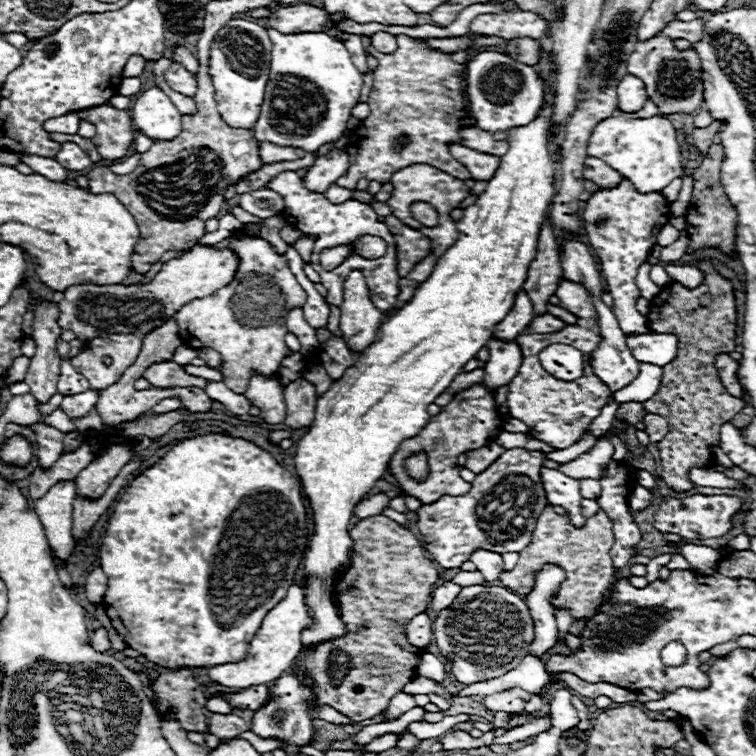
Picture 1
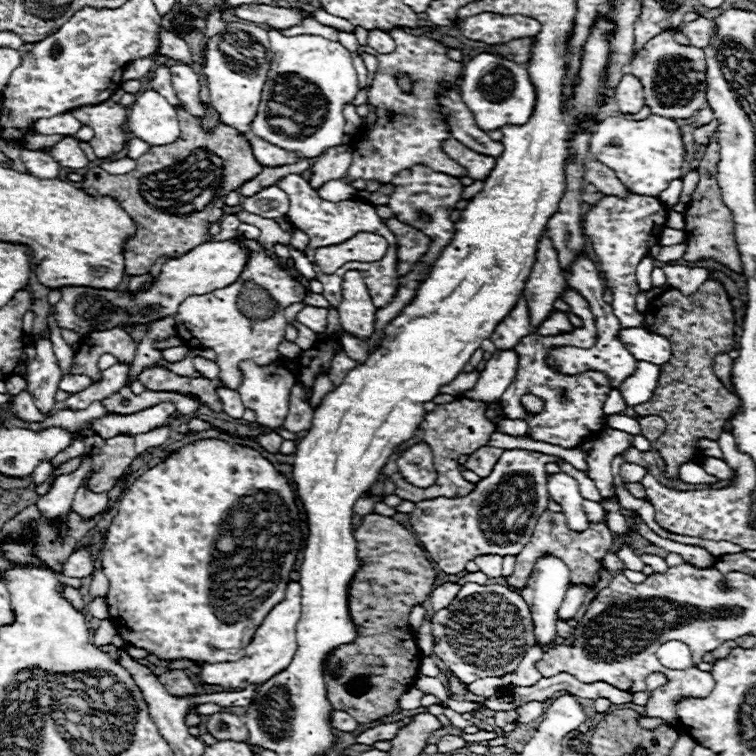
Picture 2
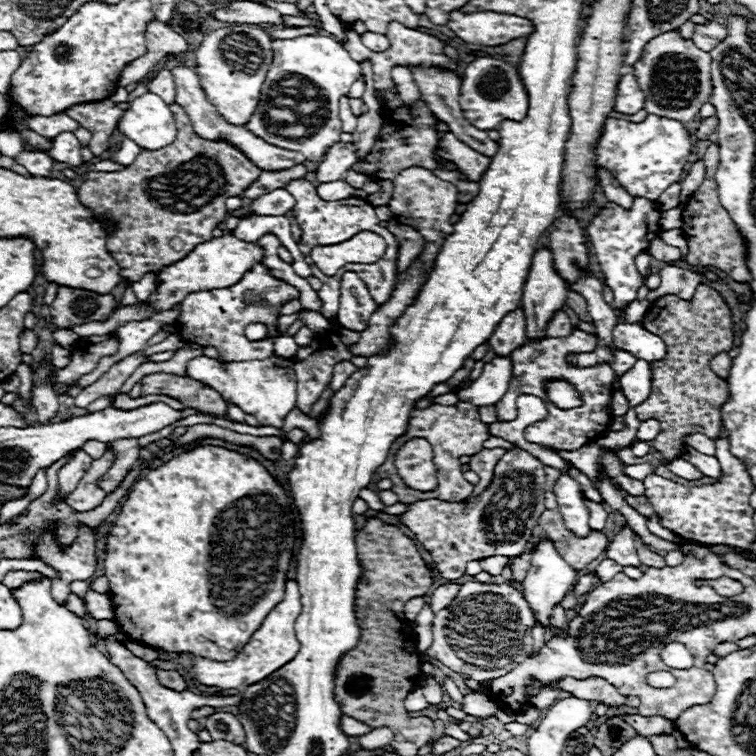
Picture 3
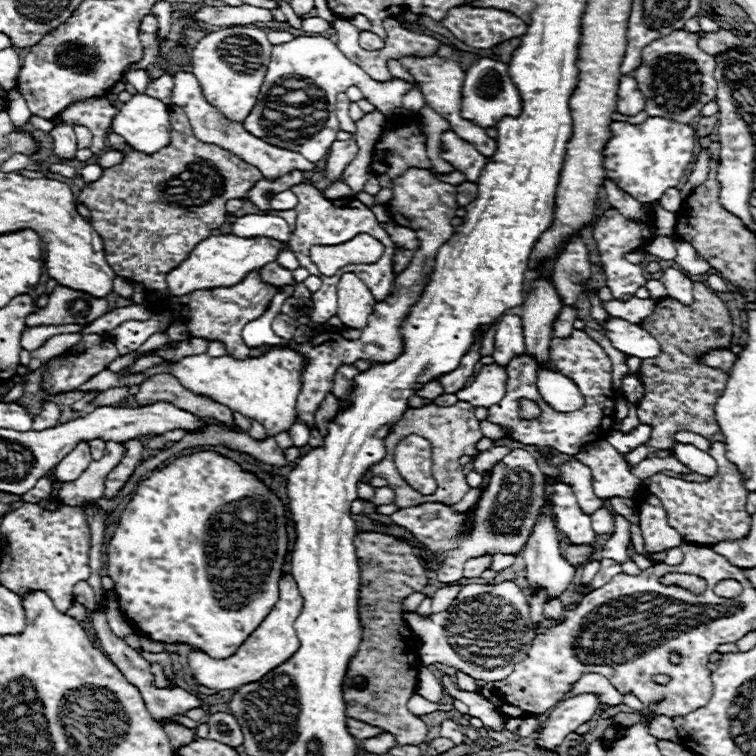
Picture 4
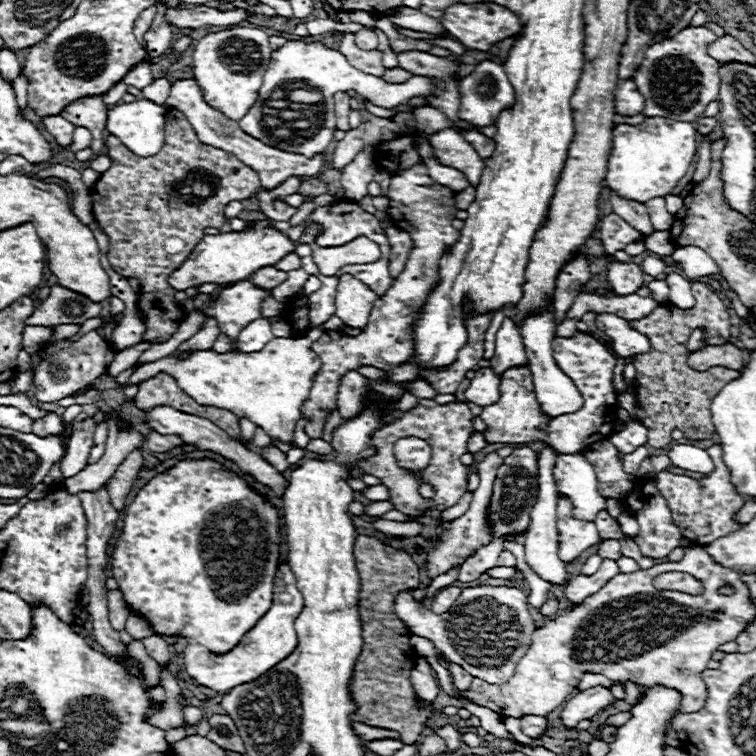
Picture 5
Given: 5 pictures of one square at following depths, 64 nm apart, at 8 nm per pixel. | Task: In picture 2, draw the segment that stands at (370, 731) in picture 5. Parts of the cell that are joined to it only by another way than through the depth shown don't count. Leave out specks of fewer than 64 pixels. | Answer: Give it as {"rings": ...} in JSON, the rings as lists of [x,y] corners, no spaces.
{"rings":[[[332,710],[330,720],[332,720],[332,726],[334,726],[334,728],[344,730],[344,732],[350,732],[350,730],[358,728],[358,722],[356,722],[350,714],[346,714],[346,712],[342,712],[342,710]]]}

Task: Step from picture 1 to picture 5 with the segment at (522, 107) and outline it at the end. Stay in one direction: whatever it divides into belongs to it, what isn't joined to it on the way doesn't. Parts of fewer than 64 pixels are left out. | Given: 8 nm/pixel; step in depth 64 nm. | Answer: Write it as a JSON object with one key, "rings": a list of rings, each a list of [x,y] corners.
{"rings":[[[482,60],[476,64],[474,72],[462,78],[460,82],[460,110],[458,116],[474,126],[492,126],[496,124],[502,110],[508,110],[514,106],[514,88],[504,72],[502,64],[496,64],[492,60]]]}

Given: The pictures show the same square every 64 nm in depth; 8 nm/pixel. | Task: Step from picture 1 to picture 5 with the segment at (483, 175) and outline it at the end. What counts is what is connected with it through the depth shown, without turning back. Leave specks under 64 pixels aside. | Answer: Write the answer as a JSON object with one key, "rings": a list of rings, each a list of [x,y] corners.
{"rings":[[[452,128],[440,130],[430,138],[432,148],[436,150],[436,158],[450,168],[456,168],[466,174],[468,182],[476,186],[480,182],[484,160],[476,154],[476,150]]]}

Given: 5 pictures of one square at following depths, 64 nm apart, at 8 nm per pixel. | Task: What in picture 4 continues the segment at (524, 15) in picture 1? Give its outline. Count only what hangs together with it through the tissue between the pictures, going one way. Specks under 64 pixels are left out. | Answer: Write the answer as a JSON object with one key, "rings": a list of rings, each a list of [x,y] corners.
{"rings":[[[468,4],[448,10],[442,24],[464,44],[492,48],[500,42],[520,38],[528,26],[518,16],[496,8],[470,8]]]}

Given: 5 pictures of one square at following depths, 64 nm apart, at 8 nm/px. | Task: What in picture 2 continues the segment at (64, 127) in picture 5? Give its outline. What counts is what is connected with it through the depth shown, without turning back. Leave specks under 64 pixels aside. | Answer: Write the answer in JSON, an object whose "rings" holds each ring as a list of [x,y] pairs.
{"rings":[[[66,136],[64,140],[60,140],[52,150],[50,150],[50,156],[54,156],[54,160],[64,166],[64,168],[84,168],[88,166],[88,158],[86,154],[80,150],[78,146],[78,140],[74,136]]]}

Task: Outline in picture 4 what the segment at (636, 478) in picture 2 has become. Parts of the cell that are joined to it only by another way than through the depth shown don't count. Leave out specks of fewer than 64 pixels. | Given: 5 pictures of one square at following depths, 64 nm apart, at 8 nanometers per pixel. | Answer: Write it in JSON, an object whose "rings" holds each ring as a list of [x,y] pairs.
{"rings":[[[668,456],[668,458],[646,458],[640,464],[636,464],[634,468],[630,468],[630,474],[640,478],[640,480],[646,480],[652,474],[662,472],[662,470],[672,470],[676,474],[692,474],[692,470],[688,466],[684,466],[682,462],[678,462],[674,456]]]}

